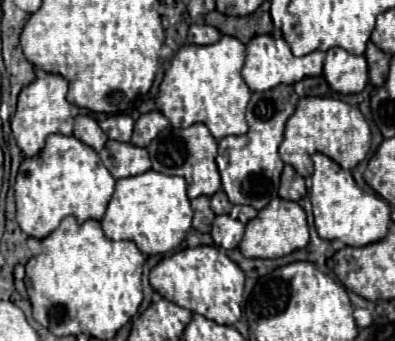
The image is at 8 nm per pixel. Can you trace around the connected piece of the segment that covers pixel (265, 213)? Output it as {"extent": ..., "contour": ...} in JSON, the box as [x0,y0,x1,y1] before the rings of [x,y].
{"extent":[239,198,309,258],"contour":[[[273,198],[259,214],[247,222],[245,236],[239,244],[239,250],[245,258],[279,258],[291,254],[309,244],[309,226],[305,218],[305,210],[293,202],[283,198]]]}

